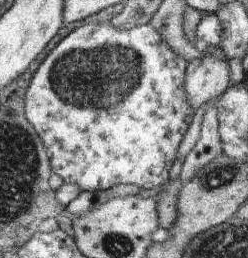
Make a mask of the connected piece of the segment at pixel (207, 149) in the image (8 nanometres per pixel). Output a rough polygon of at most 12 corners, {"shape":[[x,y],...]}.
{"shape":[[216,100],[208,107],[200,138],[185,158],[179,179],[221,156]]}

